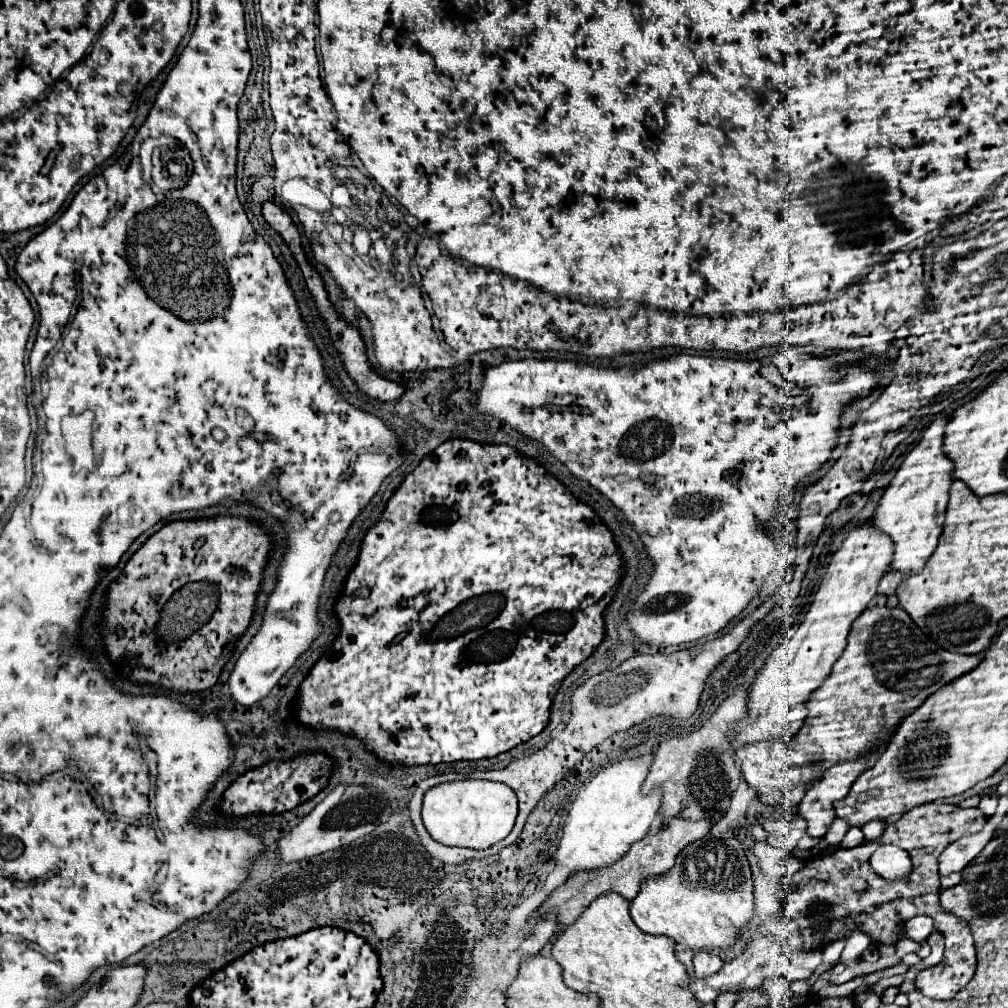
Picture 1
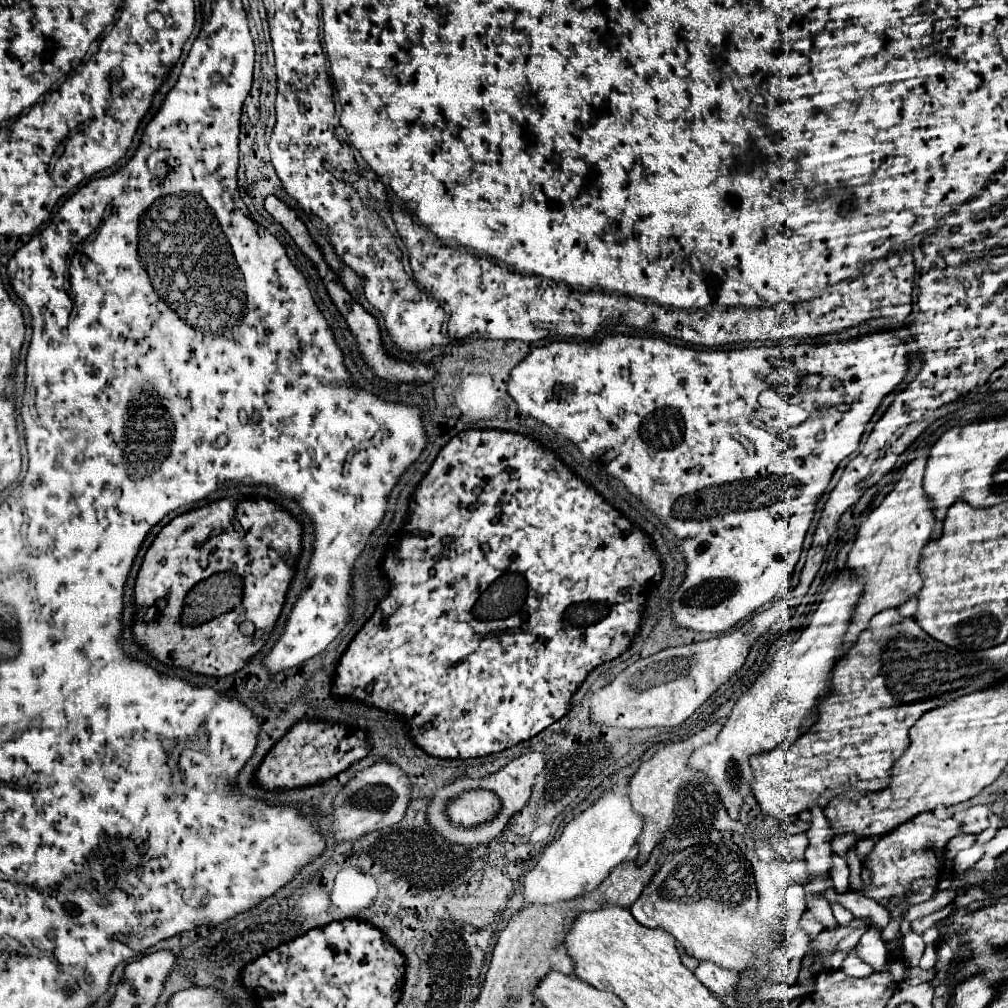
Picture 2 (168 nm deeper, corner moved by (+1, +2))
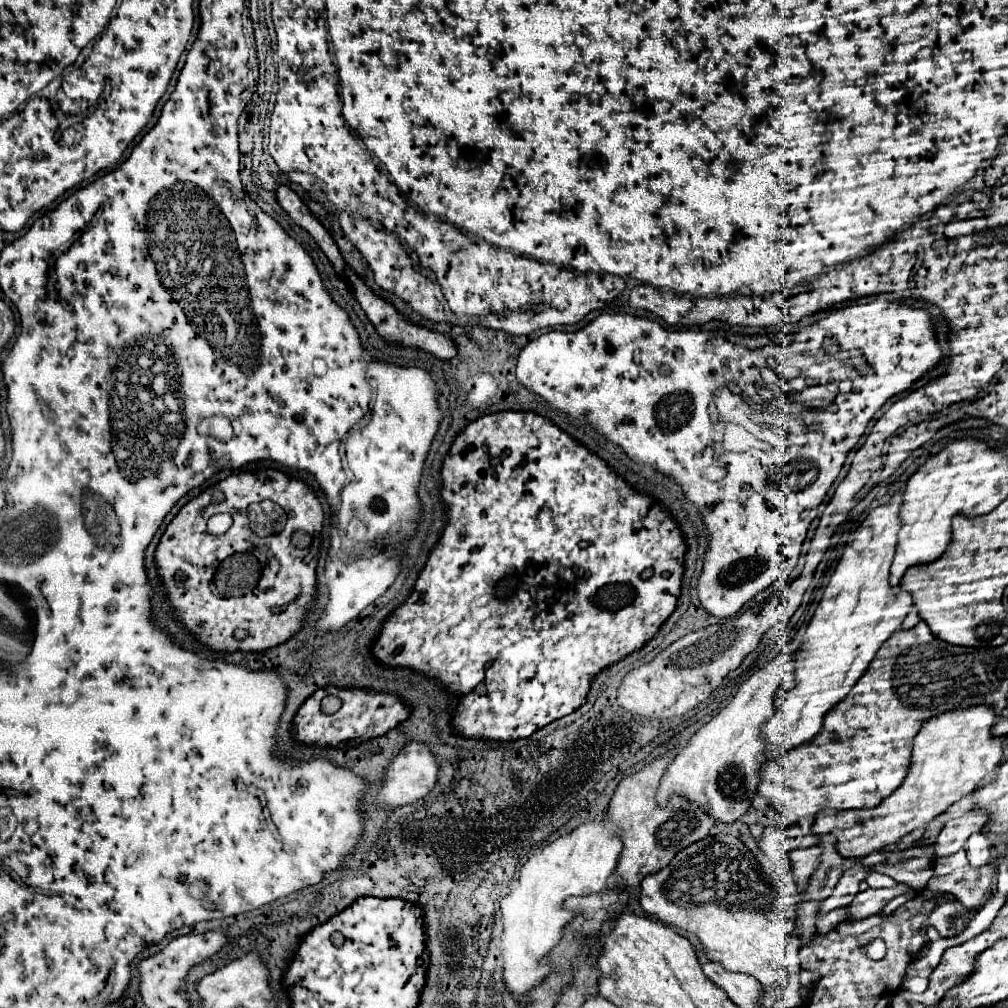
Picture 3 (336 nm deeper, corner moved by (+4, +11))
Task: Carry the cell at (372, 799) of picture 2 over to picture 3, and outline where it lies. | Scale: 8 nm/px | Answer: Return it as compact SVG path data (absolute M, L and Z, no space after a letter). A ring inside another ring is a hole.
M411 742L405 746L405 750L393 758L389 770L387 770L387 780L381 786L379 792L379 804L383 806L403 806L411 804L419 798L425 798L437 784L437 774L439 774L439 762L435 754L429 750L425 742Z

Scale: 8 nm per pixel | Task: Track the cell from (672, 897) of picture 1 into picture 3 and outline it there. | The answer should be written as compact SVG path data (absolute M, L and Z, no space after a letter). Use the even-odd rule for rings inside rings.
M719 834L707 836L685 850L681 850L669 866L661 872L647 876L641 882L641 908L661 920L663 924L675 924L677 928L691 932L699 938L709 954L709 960L721 962L731 972L741 972L757 978L765 988L785 988L789 984L789 970L785 966L787 930L791 934L793 922L787 916L775 916L779 890L769 882L753 852L735 836Z

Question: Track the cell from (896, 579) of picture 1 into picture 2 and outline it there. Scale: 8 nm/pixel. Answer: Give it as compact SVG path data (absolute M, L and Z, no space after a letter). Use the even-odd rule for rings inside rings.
M916 596L911 597L898 607L898 612L903 618L912 618L917 611L918 601Z

